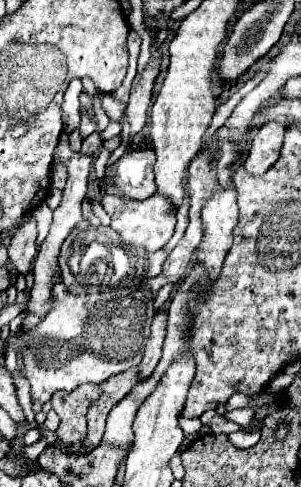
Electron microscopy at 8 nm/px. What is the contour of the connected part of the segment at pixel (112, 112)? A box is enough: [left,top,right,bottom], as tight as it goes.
[102,93,126,122]

